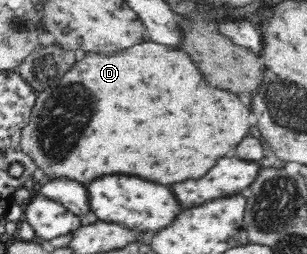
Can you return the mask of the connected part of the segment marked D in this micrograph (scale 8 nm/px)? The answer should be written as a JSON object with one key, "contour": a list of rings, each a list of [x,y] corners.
{"contour":[[[148,40],[113,53],[87,52],[86,56],[82,60],[76,61],[74,66],[71,66],[69,71],[54,86],[39,91],[31,113],[30,124],[23,130],[21,143],[23,151],[32,158],[50,181],[68,179],[84,186],[90,186],[102,176],[126,174],[126,176],[138,176],[138,178],[160,182],[160,184],[174,184],[174,182],[186,182],[186,180],[202,178],[210,168],[214,168],[214,164],[220,158],[228,156],[240,144],[240,140],[248,134],[248,128],[250,128],[248,114],[250,112],[252,109],[248,110],[246,106],[242,106],[242,102],[234,94],[208,86],[202,80],[200,70],[196,68],[196,64],[186,50],[170,50],[166,45],[162,46],[160,43]]]}

